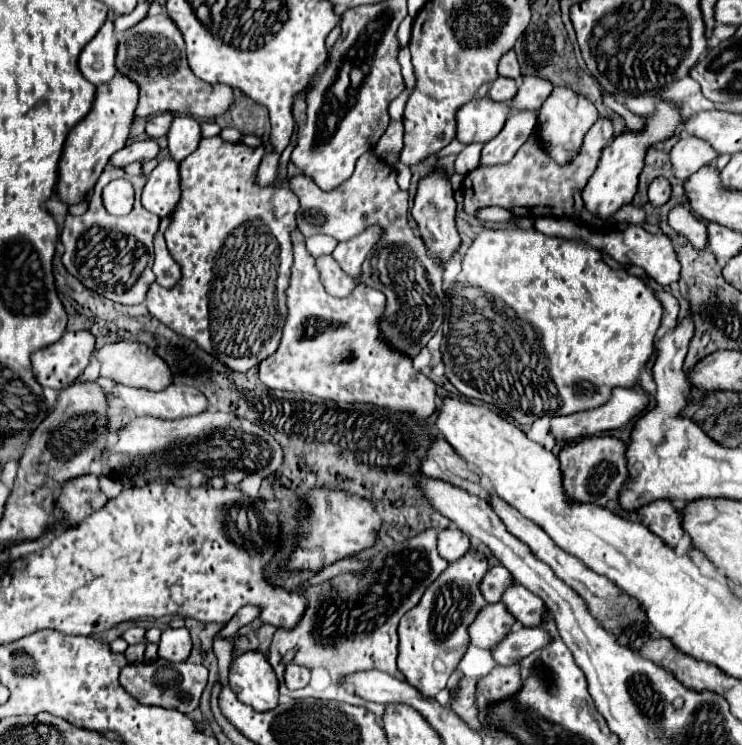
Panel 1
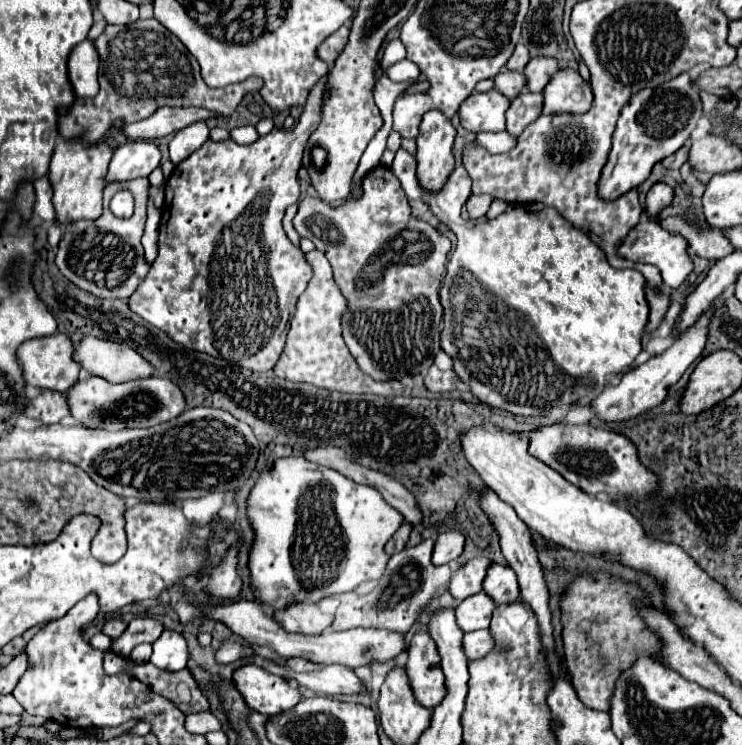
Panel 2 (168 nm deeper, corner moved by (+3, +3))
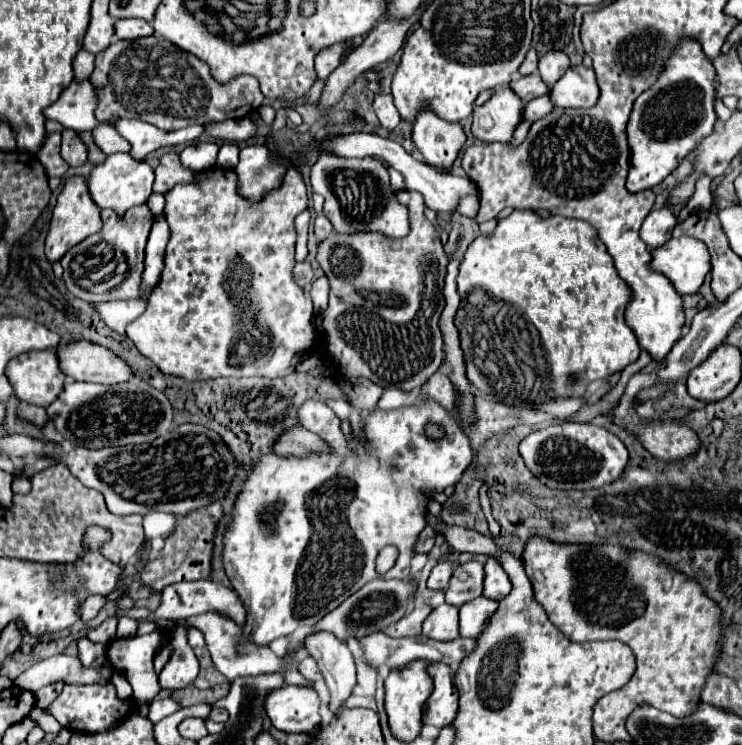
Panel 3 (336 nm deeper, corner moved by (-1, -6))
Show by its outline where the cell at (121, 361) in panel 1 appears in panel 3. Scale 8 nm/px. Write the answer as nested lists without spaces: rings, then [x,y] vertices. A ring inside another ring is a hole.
[[[79,339],[57,347],[59,367],[73,381],[91,381],[101,385],[125,383],[133,377],[129,365],[109,349]]]

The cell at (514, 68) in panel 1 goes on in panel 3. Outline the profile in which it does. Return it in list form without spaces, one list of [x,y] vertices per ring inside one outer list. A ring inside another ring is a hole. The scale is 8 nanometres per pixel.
[[[529,49],[525,61],[523,61],[521,67],[519,67],[519,73],[521,73],[521,75],[531,75],[531,73],[535,73],[535,71],[537,71],[537,61],[539,61],[539,57],[537,57],[535,49]]]

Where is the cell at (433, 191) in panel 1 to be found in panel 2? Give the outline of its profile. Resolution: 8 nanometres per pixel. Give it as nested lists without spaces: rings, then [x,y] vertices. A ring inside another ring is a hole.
[[[439,110],[427,112],[419,130],[421,134],[417,136],[417,178],[421,188],[433,194],[445,186],[447,176],[455,168],[451,148],[457,132]]]

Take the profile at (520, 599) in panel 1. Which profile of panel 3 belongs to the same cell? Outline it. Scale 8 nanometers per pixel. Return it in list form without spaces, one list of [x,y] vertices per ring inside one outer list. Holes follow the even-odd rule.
[[[491,557],[485,563],[485,587],[483,587],[483,595],[489,597],[489,599],[495,599],[495,601],[501,601],[509,591],[511,591],[509,575],[501,567],[501,563]]]

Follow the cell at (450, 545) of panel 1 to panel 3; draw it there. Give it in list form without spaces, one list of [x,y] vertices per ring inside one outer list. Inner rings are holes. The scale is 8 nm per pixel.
[[[439,561],[439,563],[433,567],[433,571],[431,571],[429,579],[427,579],[427,587],[433,589],[433,591],[435,591],[435,589],[447,589],[449,579],[451,579],[451,573],[453,573],[451,563],[449,563],[449,561]]]

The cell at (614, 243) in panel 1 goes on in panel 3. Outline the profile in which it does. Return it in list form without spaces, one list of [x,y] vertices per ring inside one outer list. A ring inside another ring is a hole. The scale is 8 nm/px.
[[[679,237],[667,241],[663,249],[651,251],[651,267],[675,285],[677,293],[697,293],[711,271],[711,255],[705,243],[693,237]]]

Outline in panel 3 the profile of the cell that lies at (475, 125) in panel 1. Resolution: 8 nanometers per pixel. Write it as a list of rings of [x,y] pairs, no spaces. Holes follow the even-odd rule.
[[[509,85],[495,87],[491,99],[473,111],[473,135],[487,143],[507,143],[521,121],[523,101],[519,95]]]

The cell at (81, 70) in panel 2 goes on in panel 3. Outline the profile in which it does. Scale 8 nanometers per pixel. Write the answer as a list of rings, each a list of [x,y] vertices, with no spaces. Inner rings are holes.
[[[89,81],[71,83],[61,97],[49,105],[43,115],[45,119],[59,121],[63,127],[73,131],[91,131],[99,121],[93,115],[95,111],[95,91],[91,89]]]

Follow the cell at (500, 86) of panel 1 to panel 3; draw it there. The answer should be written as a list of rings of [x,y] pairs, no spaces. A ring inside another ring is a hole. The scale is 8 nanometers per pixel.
[[[531,73],[527,77],[521,77],[521,79],[513,81],[511,87],[523,99],[523,103],[527,103],[527,101],[531,101],[535,97],[541,97],[541,95],[547,95],[549,93],[549,87],[539,77],[539,73]]]

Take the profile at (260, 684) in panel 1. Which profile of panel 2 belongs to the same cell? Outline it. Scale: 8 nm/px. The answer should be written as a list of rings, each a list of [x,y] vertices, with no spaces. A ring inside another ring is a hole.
[[[245,664],[235,668],[233,684],[247,706],[265,716],[275,716],[283,710],[289,710],[301,700],[297,690],[291,690],[285,680],[259,664]]]

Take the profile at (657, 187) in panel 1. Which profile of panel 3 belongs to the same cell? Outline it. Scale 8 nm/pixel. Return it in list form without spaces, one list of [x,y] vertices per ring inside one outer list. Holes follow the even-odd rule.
[[[663,207],[659,211],[651,211],[641,227],[641,239],[649,249],[659,249],[671,239],[671,231],[677,225],[677,219],[671,209]]]

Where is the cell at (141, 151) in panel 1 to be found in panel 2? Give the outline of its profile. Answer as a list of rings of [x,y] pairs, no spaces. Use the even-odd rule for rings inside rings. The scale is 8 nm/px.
[[[133,140],[115,148],[109,162],[107,182],[109,180],[131,180],[139,176],[149,176],[153,168],[159,166],[161,154],[151,140]]]

